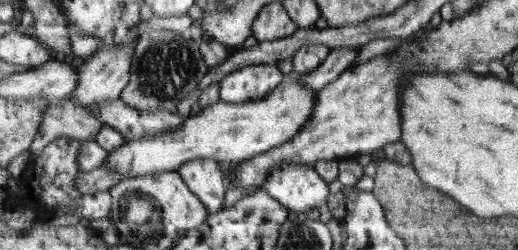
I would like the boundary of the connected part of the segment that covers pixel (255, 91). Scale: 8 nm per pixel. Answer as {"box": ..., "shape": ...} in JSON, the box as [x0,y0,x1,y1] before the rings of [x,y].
{"box":[220,64,283,103],"shape":[[[276,64],[251,65],[229,73],[221,81],[220,96],[229,103],[259,100],[269,95],[283,81]]]}

